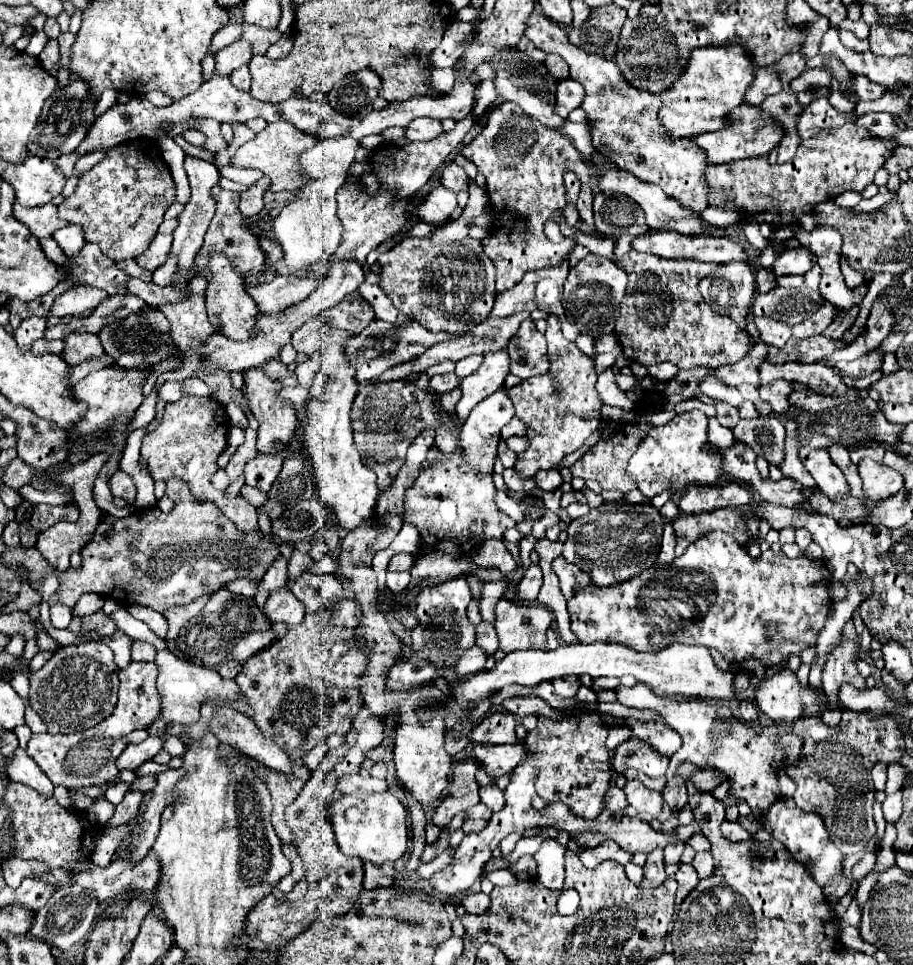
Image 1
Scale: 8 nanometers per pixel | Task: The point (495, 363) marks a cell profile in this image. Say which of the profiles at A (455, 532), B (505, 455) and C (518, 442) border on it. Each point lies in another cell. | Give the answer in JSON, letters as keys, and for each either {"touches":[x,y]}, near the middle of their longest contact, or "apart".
{"A":{"touches":[481,401]},"B":"apart","C":"apart"}

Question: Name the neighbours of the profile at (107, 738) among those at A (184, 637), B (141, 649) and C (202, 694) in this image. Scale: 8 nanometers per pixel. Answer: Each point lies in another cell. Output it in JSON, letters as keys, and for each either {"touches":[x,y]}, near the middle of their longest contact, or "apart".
{"A":"apart","B":{"touches":[142,661]},"C":{"touches":[158,695]}}

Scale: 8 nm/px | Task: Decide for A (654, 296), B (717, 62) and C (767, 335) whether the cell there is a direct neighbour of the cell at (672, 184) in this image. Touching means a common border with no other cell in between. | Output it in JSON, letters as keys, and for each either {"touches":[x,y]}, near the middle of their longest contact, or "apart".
{"A":"apart","B":{"touches":[662,125]},"C":"apart"}

